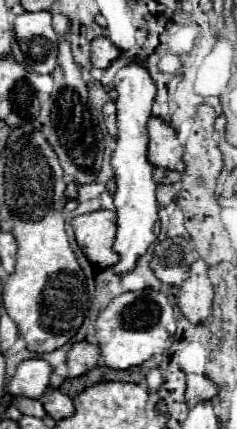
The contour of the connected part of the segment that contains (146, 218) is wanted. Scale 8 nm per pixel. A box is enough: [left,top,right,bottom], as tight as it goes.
[112,63,160,275]

